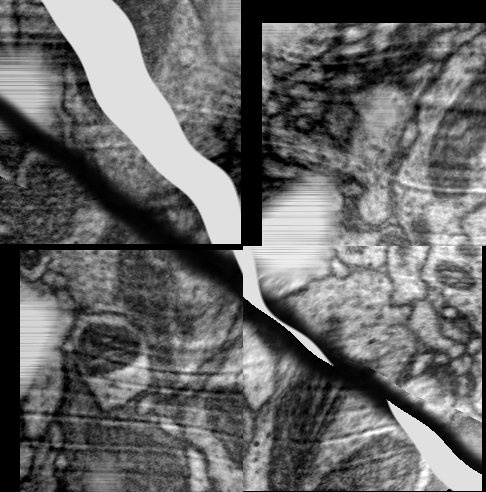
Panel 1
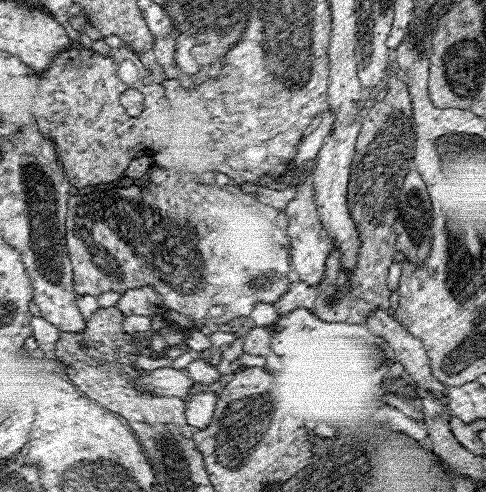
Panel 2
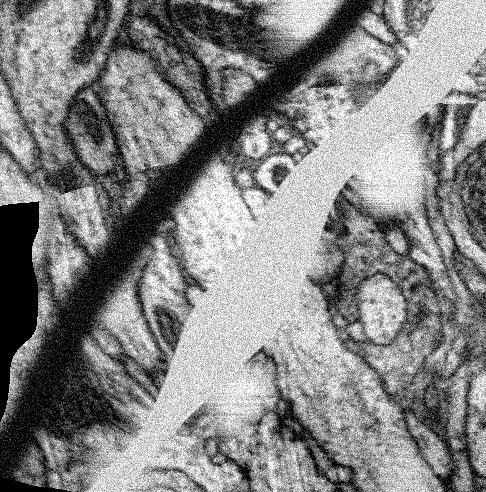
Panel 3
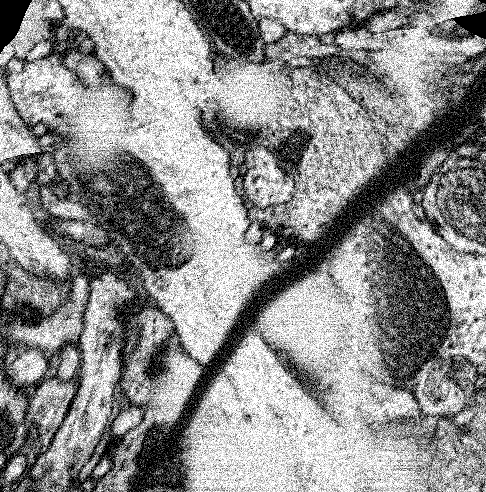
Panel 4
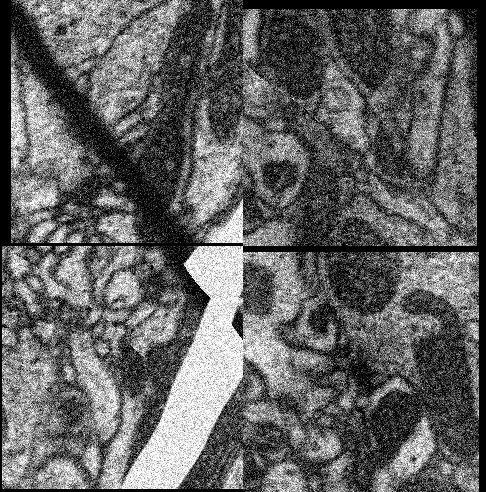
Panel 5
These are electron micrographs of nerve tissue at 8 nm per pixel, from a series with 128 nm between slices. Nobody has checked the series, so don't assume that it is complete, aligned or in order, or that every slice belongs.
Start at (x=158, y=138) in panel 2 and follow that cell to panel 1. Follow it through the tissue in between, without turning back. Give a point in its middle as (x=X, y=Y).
(x=381, y=116)

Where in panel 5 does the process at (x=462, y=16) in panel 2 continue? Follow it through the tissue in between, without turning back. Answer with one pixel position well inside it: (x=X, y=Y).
(x=278, y=163)

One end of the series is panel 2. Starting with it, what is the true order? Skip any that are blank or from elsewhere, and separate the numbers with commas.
2, 1, 5, 4, 3

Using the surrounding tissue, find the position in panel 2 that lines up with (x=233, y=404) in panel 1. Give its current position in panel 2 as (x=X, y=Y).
(x=241, y=422)

